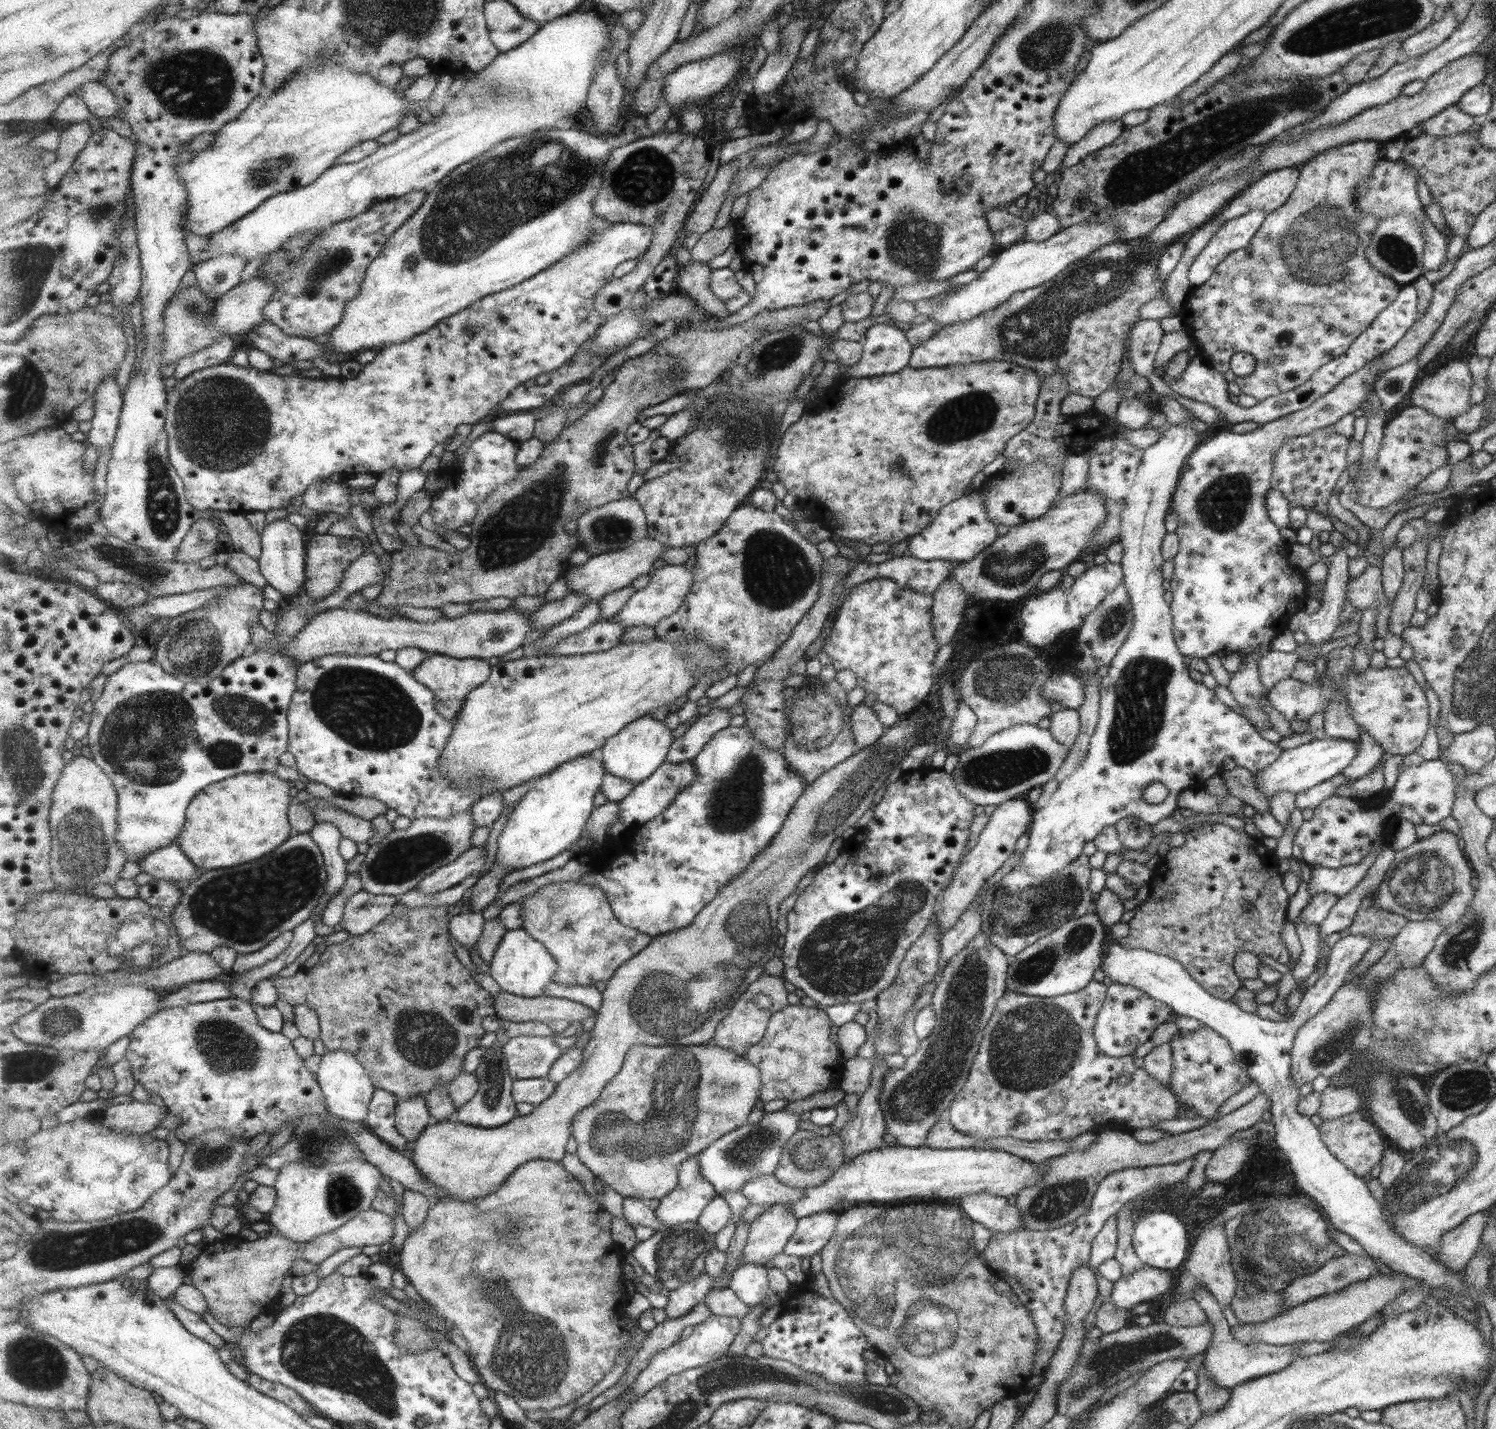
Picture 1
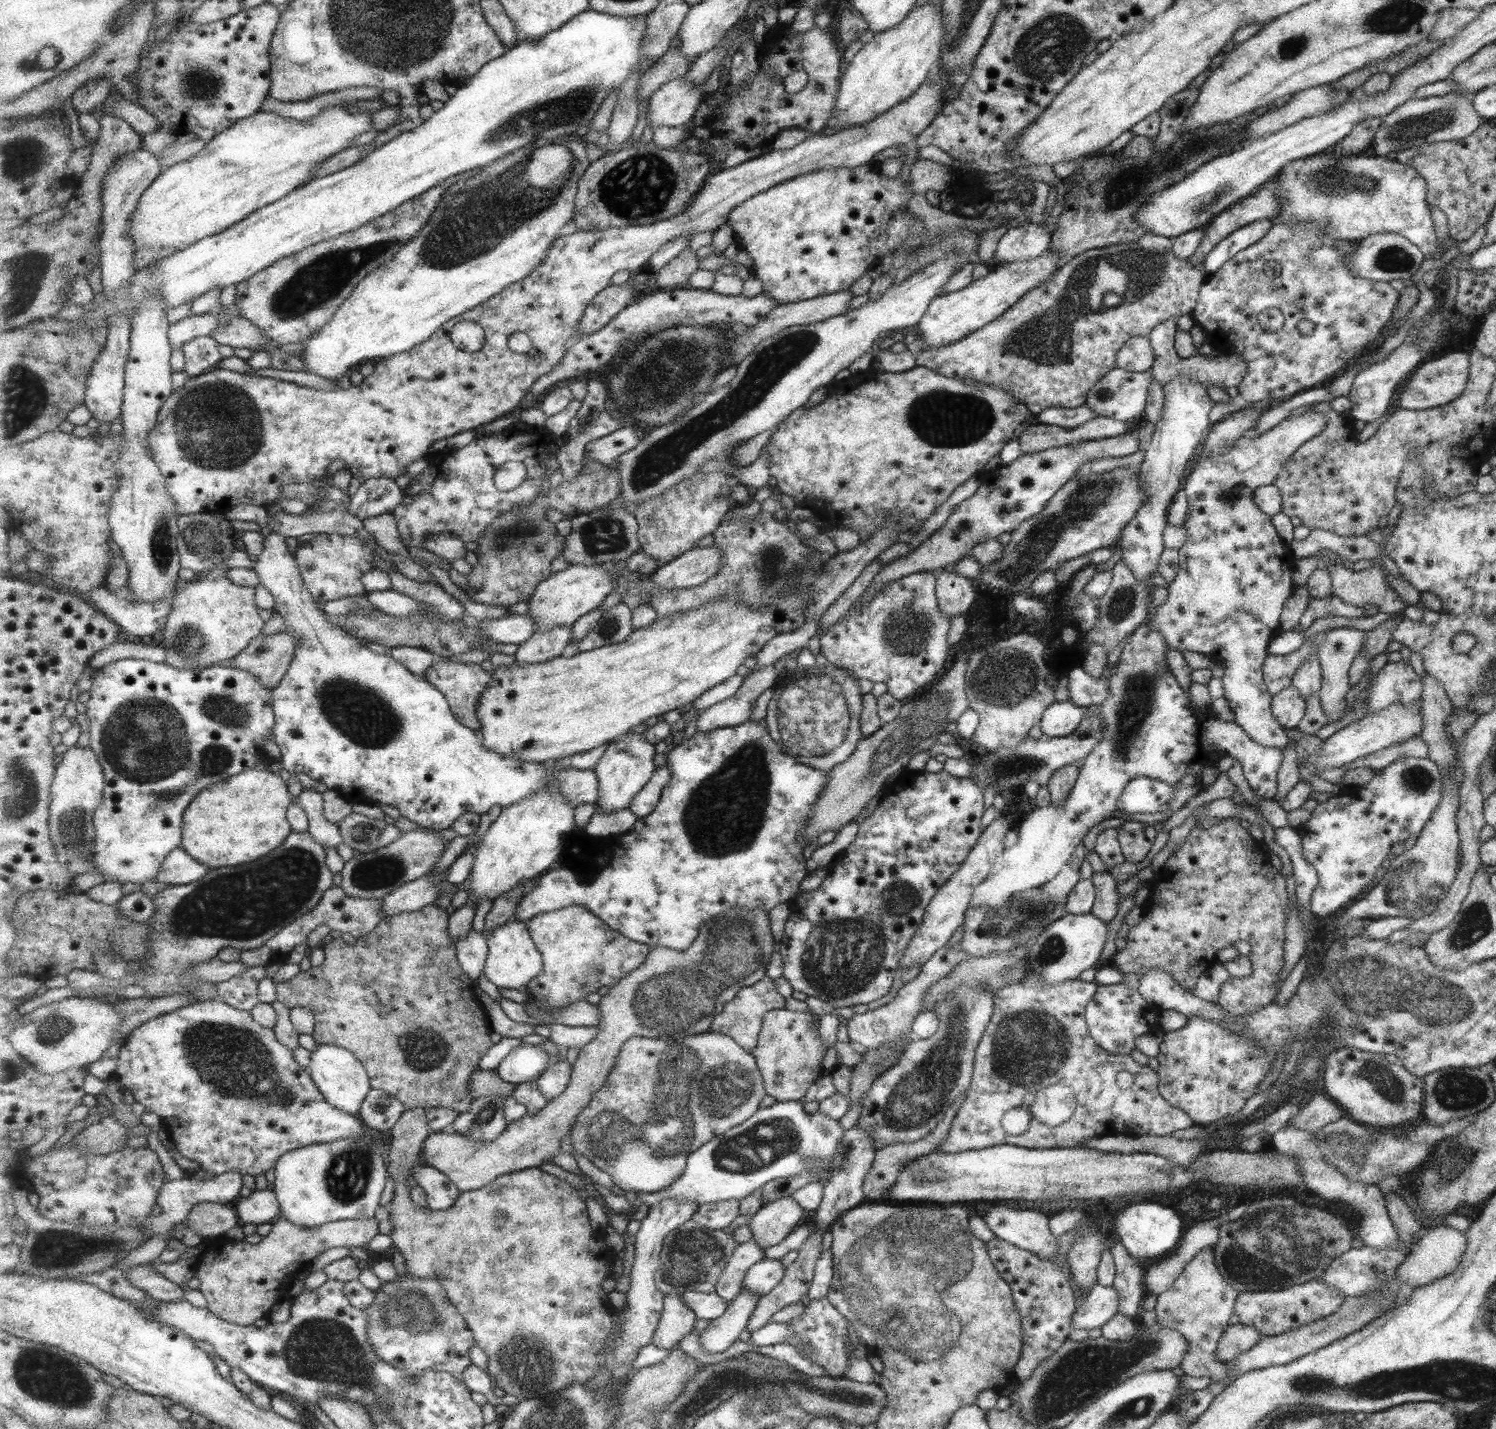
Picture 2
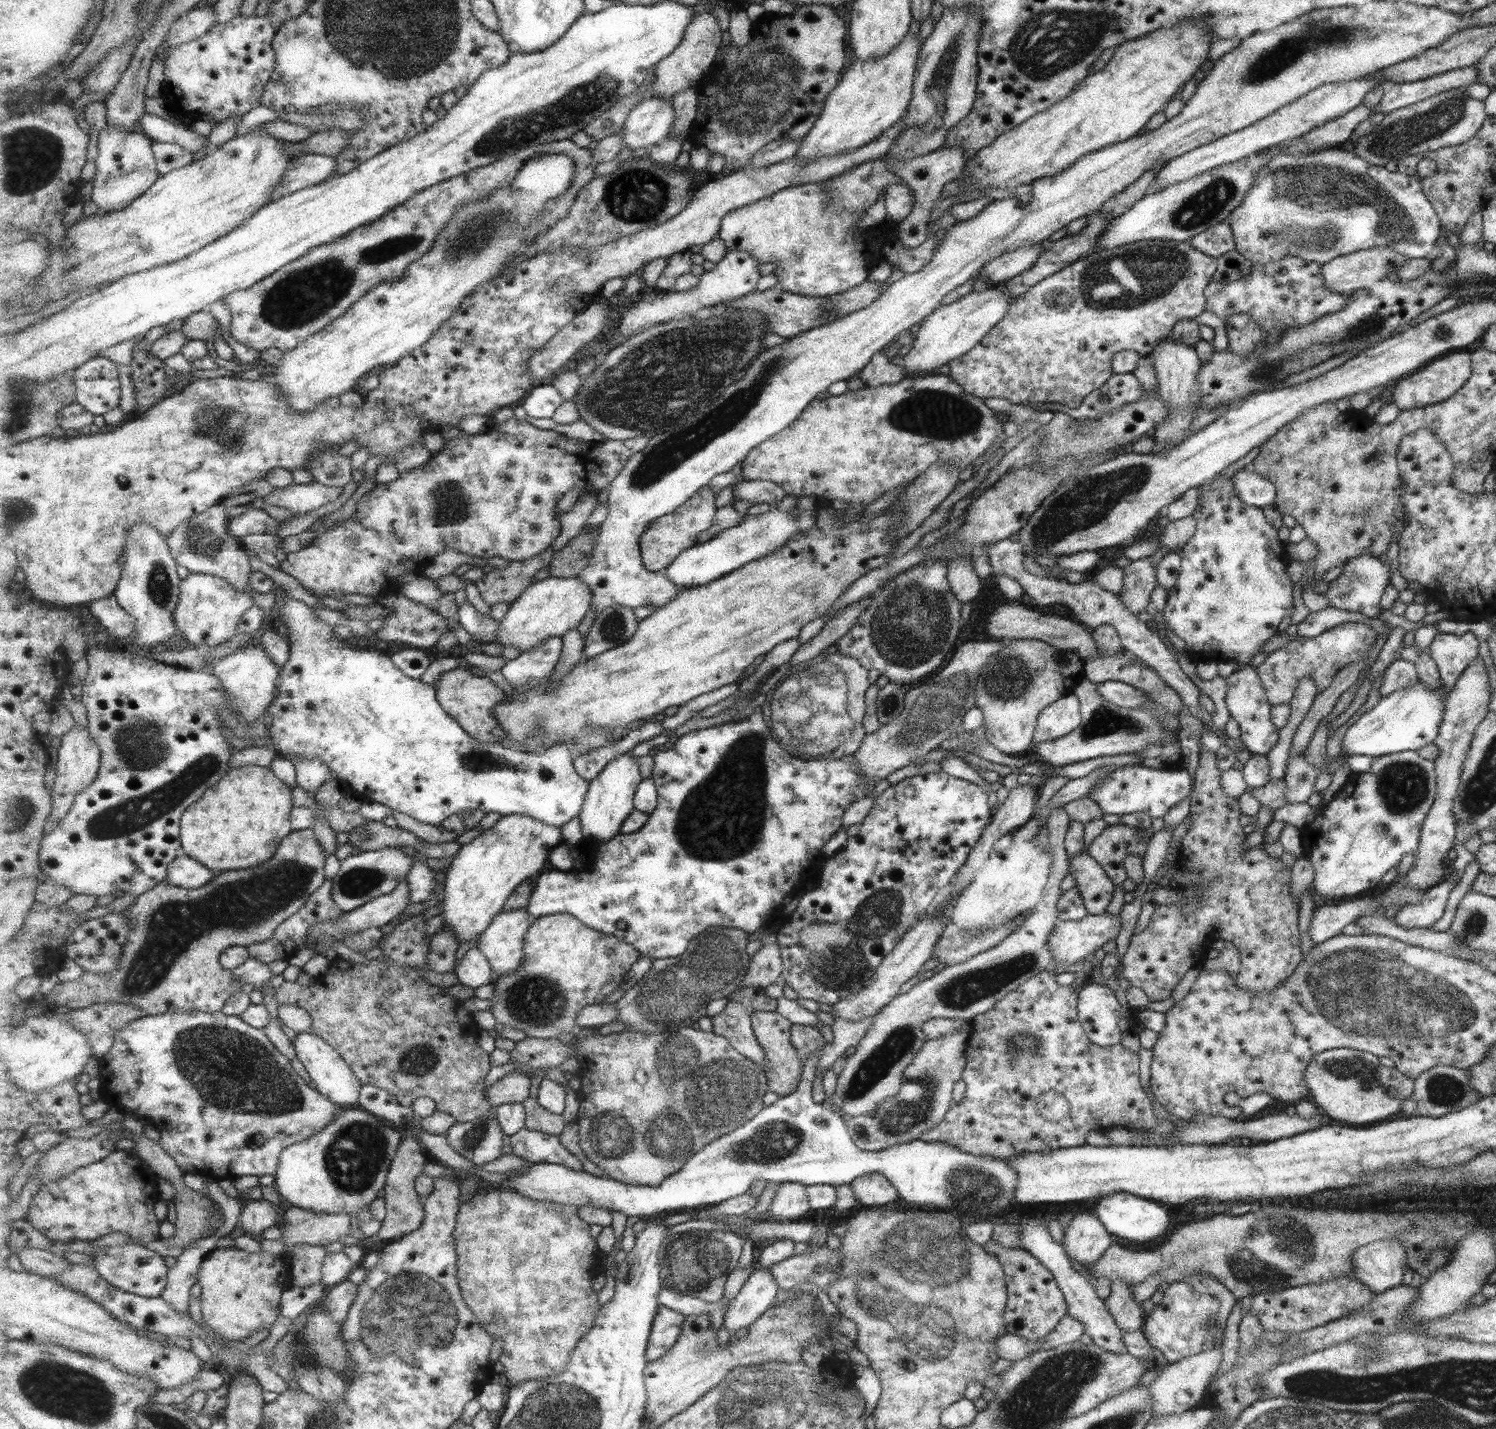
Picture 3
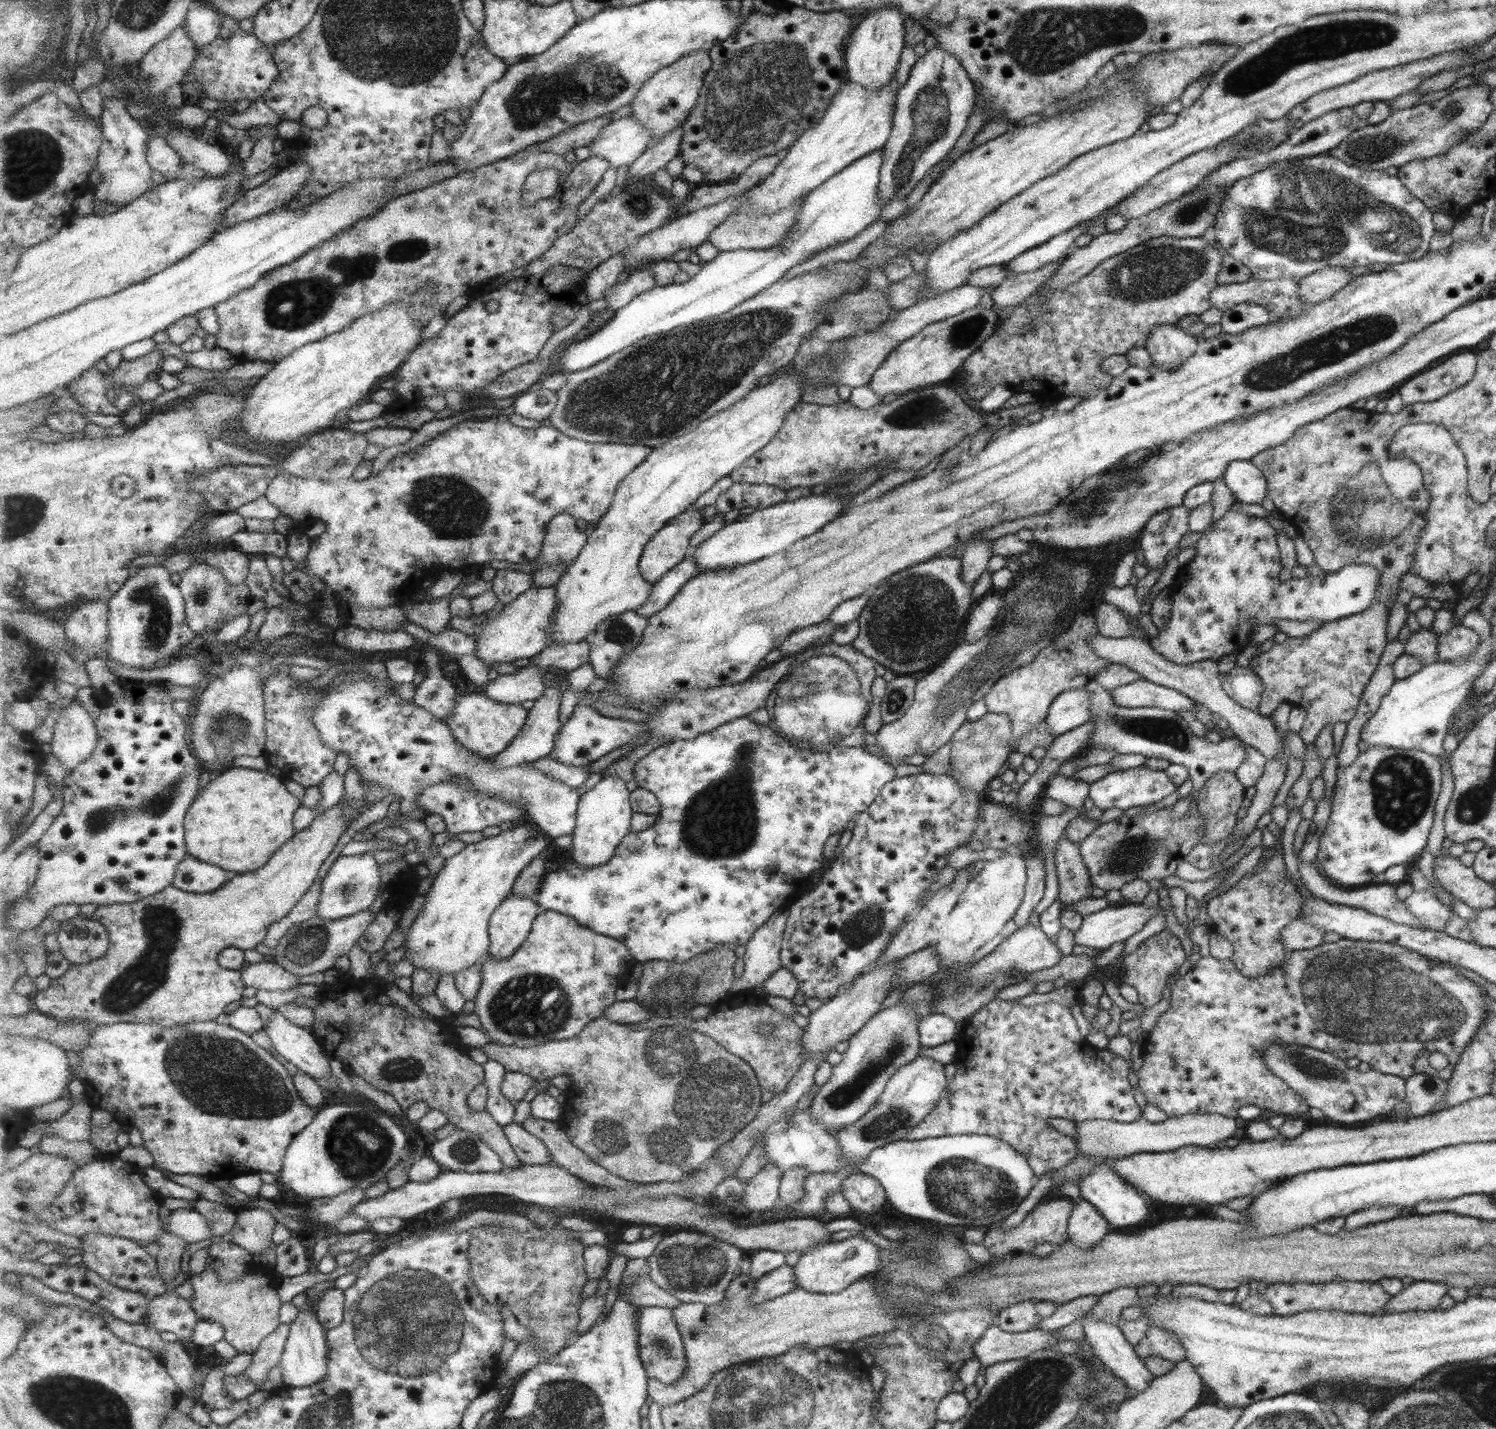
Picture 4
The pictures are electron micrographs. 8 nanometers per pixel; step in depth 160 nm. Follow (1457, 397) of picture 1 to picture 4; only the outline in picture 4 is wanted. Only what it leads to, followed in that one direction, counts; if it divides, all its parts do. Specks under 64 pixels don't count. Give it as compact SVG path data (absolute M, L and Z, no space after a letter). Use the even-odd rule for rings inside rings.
M1463 351L1461 354L1448 357L1443 363L1436 363L1429 366L1423 373L1413 376L1403 386L1397 390L1404 405L1415 404L1416 402L1431 402L1438 398L1445 397L1447 393L1460 389L1467 385L1476 374L1476 354L1469 351Z

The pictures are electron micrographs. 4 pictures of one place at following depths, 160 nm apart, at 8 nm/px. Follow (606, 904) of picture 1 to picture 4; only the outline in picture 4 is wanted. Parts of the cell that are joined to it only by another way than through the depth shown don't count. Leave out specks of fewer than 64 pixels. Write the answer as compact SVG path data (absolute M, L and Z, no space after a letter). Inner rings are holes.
M543 910L537 917L533 925L532 932L528 936L528 940L521 946L519 950L511 958L499 958L489 954L489 958L482 964L481 974L483 982L479 989L477 998L474 1000L474 1014L478 1016L480 1025L483 1027L485 1036L490 1042L500 1044L501 1046L519 1046L521 1048L531 1048L532 1046L541 1046L547 1042L557 1040L567 1040L579 1036L585 1027L598 1018L601 1018L617 1001L617 991L624 986L631 978L631 969L634 966L635 958L631 954L629 947L616 938L599 934L597 931L591 930L589 927L583 926L576 918L568 914L561 914L561 911Z

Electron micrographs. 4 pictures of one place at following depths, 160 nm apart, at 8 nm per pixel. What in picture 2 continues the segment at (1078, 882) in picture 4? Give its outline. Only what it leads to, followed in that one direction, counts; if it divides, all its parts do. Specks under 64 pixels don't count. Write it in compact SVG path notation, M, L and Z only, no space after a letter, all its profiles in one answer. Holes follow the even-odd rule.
M1101 872L1093 873L1089 879L1094 890L1094 901L1090 913L1107 924L1115 916L1120 900L1114 877L1108 872Z

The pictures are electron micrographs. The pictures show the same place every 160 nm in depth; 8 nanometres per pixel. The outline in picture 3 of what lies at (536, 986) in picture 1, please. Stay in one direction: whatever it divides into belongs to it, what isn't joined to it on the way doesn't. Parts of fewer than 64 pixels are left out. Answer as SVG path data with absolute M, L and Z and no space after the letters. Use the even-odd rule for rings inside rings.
M528 908L503 911L480 938L477 946L490 960L494 980L516 973L524 960L526 934L532 928L533 916Z

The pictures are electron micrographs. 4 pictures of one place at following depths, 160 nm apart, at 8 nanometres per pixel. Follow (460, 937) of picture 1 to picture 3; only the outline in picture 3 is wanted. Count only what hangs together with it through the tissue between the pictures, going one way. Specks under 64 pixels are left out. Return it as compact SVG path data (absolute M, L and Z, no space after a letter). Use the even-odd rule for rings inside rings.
M473 946L460 959L456 976L461 984L476 989L492 984L495 974L483 951L478 946Z

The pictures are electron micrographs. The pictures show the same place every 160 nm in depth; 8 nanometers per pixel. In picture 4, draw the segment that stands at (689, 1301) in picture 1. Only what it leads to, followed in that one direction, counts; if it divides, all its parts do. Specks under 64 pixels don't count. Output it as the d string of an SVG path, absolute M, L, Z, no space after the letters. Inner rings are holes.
M662 1306L641 1307L638 1310L638 1337L640 1357L647 1369L648 1378L656 1378L663 1384L676 1384L685 1374L687 1354L684 1339L680 1333L674 1312Z

